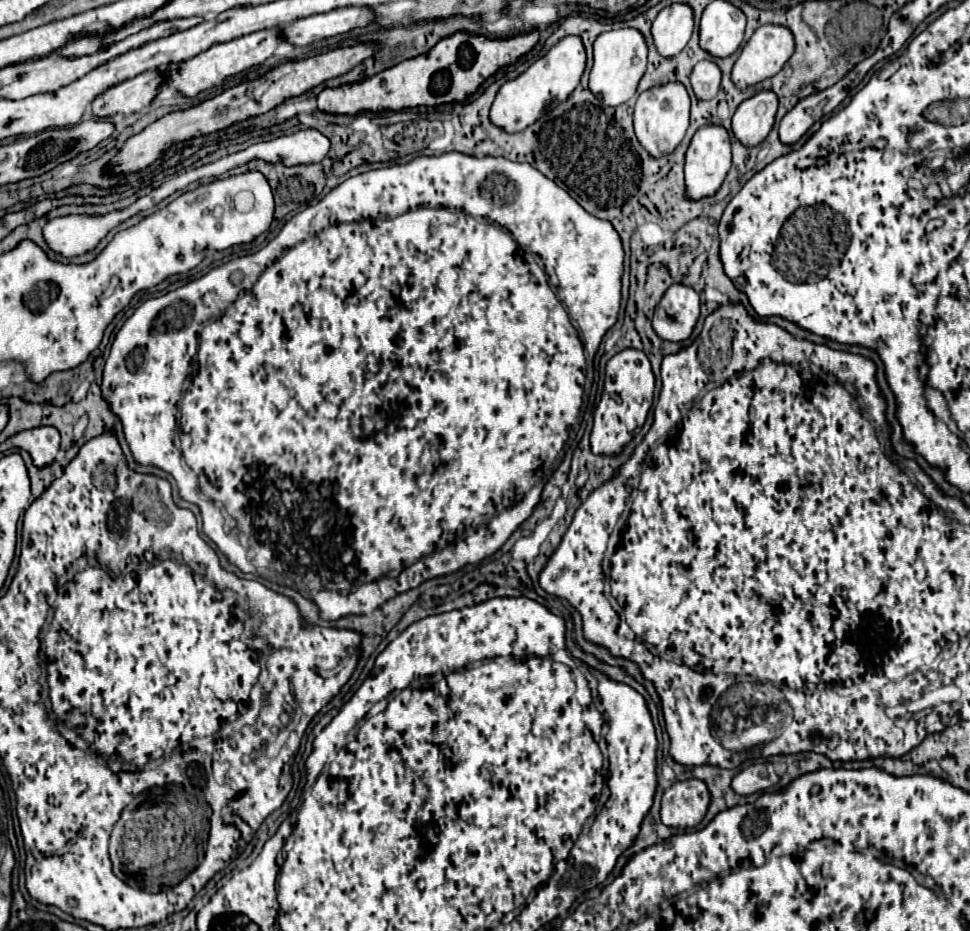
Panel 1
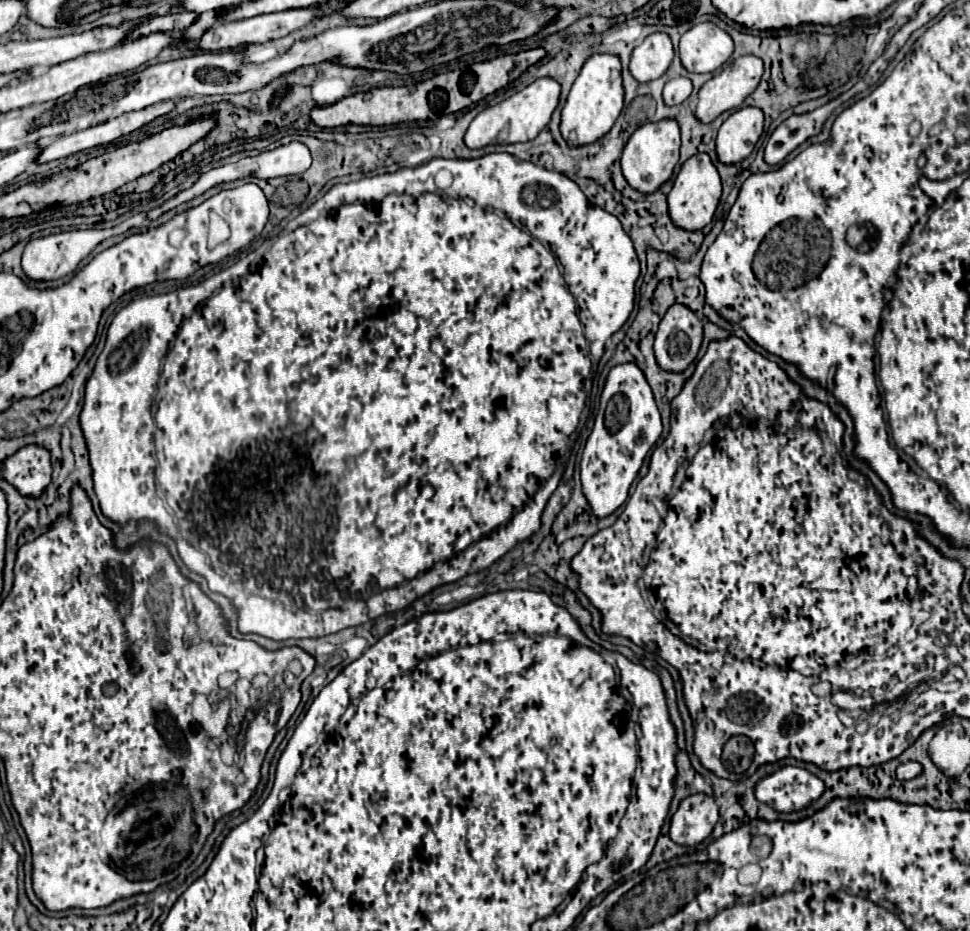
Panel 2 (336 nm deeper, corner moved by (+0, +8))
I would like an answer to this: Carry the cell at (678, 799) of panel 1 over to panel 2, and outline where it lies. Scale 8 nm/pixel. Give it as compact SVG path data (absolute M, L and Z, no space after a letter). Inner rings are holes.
M696 793L686 797L670 821L670 839L678 845L696 847L714 829L718 821L718 805L712 797Z

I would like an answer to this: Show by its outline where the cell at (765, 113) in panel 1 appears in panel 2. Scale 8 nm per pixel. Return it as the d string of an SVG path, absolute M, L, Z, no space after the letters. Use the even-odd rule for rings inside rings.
M742 107L734 111L720 127L716 137L718 159L726 165L740 163L756 147L764 125L764 113L756 107Z

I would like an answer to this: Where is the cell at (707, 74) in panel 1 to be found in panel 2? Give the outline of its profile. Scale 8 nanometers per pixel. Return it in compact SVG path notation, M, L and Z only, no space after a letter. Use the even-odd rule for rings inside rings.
M672 77L664 85L662 99L664 99L664 103L668 107L672 107L672 105L680 105L682 101L686 101L690 93L692 93L690 79L686 79L686 77Z

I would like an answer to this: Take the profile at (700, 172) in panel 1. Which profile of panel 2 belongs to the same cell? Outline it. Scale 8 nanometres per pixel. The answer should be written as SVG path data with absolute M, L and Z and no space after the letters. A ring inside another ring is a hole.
M698 153L694 157L690 157L682 165L682 169L674 181L674 187L668 193L668 211L670 211L672 223L684 231L704 229L714 217L716 205L720 201L720 193L722 193L720 175L718 175L716 167L712 165L710 157L706 153Z

